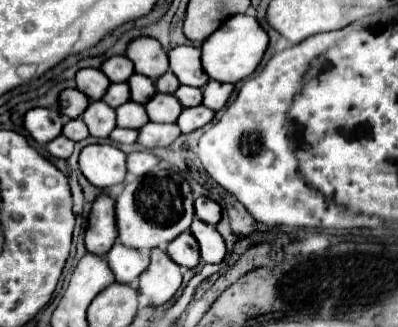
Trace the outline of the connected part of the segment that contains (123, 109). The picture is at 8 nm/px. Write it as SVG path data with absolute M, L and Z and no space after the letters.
M128 102L128 104L122 104L118 110L116 110L116 124L120 128L142 128L144 124L148 124L150 118L146 114L146 108L136 104L136 102Z

